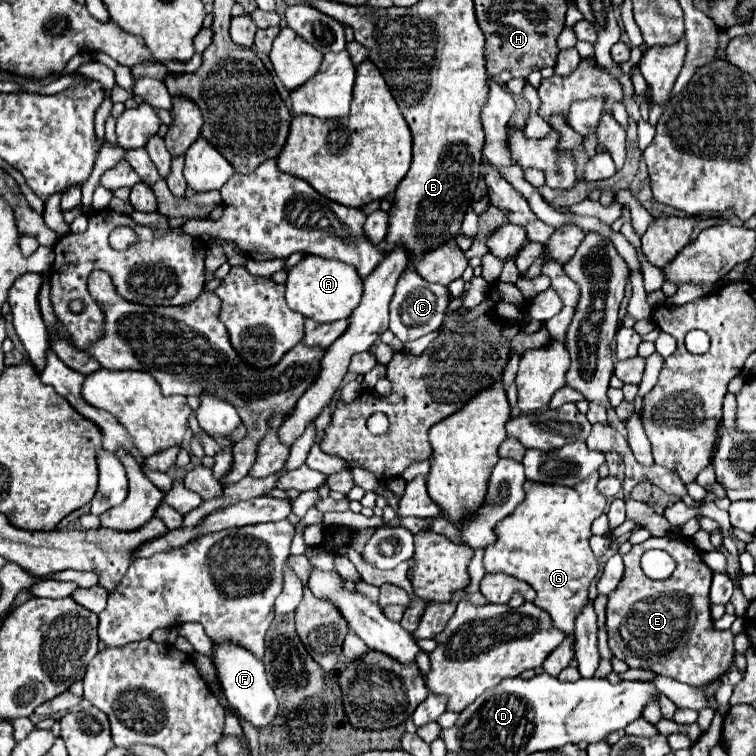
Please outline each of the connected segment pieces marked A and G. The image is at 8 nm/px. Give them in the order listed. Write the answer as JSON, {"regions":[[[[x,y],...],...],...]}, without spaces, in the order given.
{"regions":[[[[313,254],[305,256],[297,266],[289,270],[289,278],[285,286],[287,286],[285,298],[289,308],[321,324],[347,318],[351,310],[359,304],[363,294],[363,278],[359,276],[355,266]]],[[[593,472],[583,484],[577,484],[575,488],[563,488],[563,486],[549,486],[549,484],[531,484],[529,480],[525,482],[525,500],[511,512],[507,518],[503,518],[495,526],[495,544],[485,548],[485,558],[483,566],[487,574],[509,574],[515,576],[529,586],[535,588],[537,598],[535,606],[543,608],[545,612],[551,614],[555,628],[563,630],[567,636],[573,638],[573,648],[575,648],[575,618],[579,612],[585,608],[589,602],[589,586],[593,578],[597,576],[599,564],[597,558],[593,556],[589,548],[589,538],[591,538],[591,524],[595,518],[599,518],[605,510],[605,496],[597,492],[597,480],[599,474]]]]}

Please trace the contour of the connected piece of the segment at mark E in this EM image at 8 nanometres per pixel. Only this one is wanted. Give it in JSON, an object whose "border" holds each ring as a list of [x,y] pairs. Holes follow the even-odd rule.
{"border":[[[679,536],[679,538],[649,538],[641,544],[635,544],[625,556],[625,574],[619,582],[619,586],[609,594],[607,602],[607,632],[609,632],[609,648],[615,658],[623,660],[629,668],[647,668],[661,676],[675,678],[679,682],[703,688],[711,684],[713,680],[727,674],[727,670],[733,664],[733,634],[729,630],[719,632],[713,630],[713,620],[709,612],[709,584],[713,570],[703,562],[703,552],[697,550],[695,542],[691,538]],[[661,548],[669,552],[669,556],[677,562],[675,572],[667,580],[651,580],[643,574],[639,560],[645,550]]]}

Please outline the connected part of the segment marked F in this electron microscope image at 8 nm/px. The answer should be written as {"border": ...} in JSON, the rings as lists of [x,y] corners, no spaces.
{"border":[[[215,644],[215,666],[231,708],[235,708],[237,714],[251,722],[257,730],[271,726],[279,710],[279,702],[271,684],[267,682],[263,662],[255,660],[255,656],[251,656],[251,652],[245,648],[235,648],[233,644]]]}

